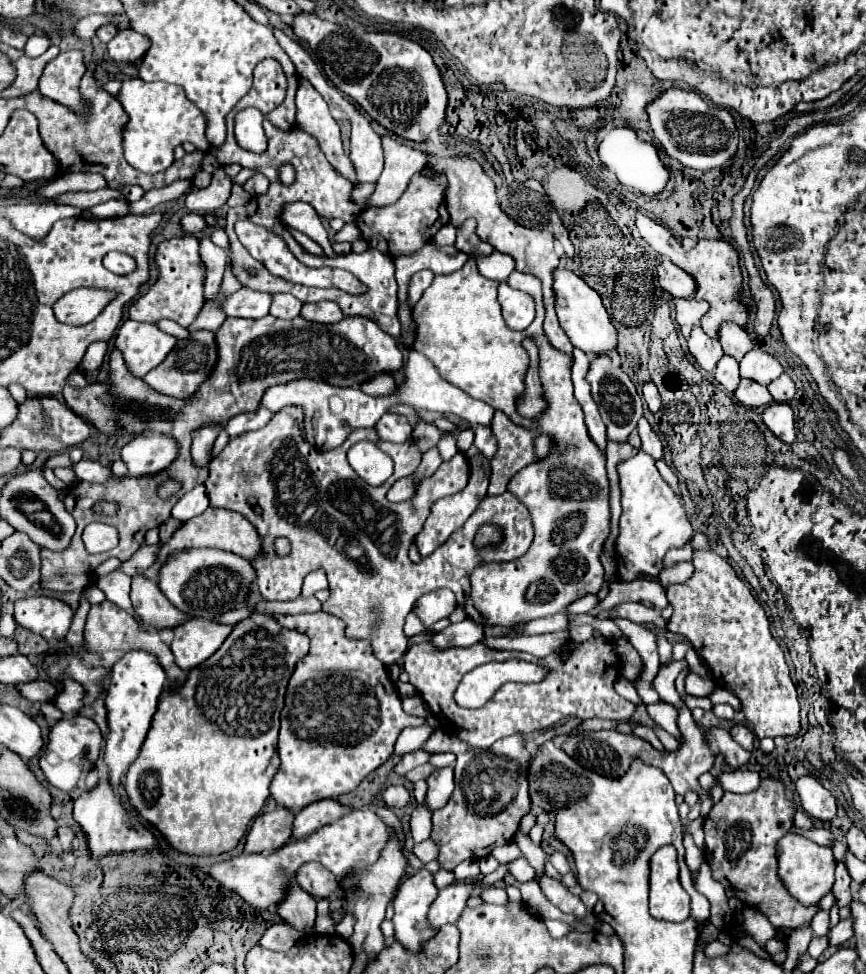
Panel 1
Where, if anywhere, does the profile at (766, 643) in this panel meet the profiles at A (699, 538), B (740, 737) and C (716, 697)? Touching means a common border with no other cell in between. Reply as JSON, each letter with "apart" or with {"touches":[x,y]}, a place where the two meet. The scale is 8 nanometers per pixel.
{"A":{"touches":[702,550]},"B":{"touches":[749,727]},"C":{"touches":[732,693]}}

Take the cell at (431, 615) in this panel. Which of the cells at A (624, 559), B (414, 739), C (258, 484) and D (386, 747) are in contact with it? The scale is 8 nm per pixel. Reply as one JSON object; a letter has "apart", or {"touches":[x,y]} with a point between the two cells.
{"A":"apart","B":"apart","C":{"touches":[434,590]},"D":"apart"}

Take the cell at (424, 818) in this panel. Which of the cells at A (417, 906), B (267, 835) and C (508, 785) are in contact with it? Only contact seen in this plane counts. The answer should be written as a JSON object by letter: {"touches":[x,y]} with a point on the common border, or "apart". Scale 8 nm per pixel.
{"A":"apart","B":"apart","C":{"touches":[432,825]}}

